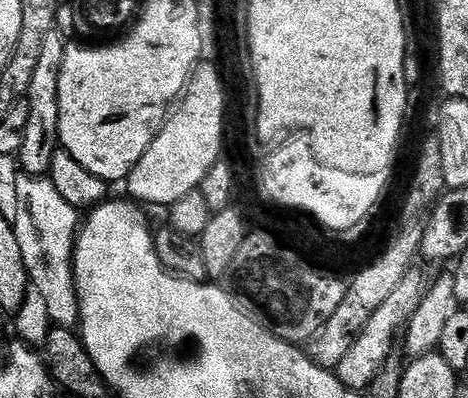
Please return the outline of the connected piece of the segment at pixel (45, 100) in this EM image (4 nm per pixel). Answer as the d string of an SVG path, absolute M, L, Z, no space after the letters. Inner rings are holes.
M55 29L45 36L45 44L37 69L33 72L33 80L29 84L25 101L27 103L27 123L25 124L25 141L17 155L18 169L24 174L43 176L50 171L53 156L60 149L59 140L59 77L61 64L65 60L65 52L69 45L68 39L63 39L62 29Z

